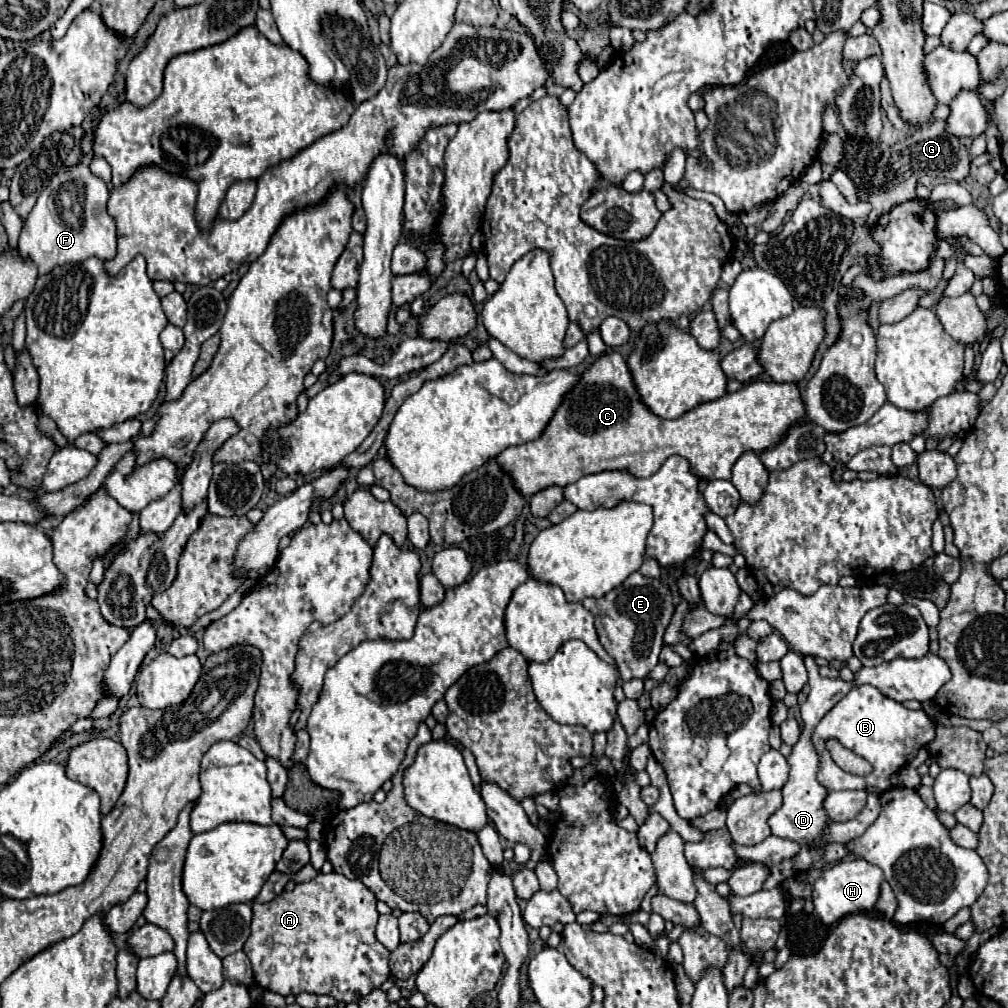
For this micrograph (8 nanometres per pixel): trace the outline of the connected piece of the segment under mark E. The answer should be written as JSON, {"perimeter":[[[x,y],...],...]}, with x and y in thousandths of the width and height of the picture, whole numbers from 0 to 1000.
{"perimeter":[[[634,567],[626,569],[616,581],[598,593],[580,593],[578,601],[590,611],[590,625],[596,641],[612,655],[616,673],[640,673],[652,659],[658,643],[658,629],[668,613],[666,585],[652,573],[640,573]]]}

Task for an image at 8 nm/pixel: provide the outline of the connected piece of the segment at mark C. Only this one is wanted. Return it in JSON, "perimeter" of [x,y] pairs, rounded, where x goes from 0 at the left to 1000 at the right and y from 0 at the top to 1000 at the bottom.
{"perimeter":[[[614,349],[598,351],[584,367],[574,373],[570,385],[561,393],[559,401],[543,421],[541,429],[523,440],[507,442],[495,452],[491,452],[493,460],[499,468],[503,468],[511,480],[511,484],[521,492],[527,494],[531,488],[541,486],[545,482],[563,482],[572,478],[580,470],[590,470],[598,466],[624,466],[634,474],[642,474],[654,466],[660,454],[674,450],[686,458],[689,470],[697,476],[725,476],[725,464],[739,448],[759,448],[771,442],[779,431],[787,425],[801,419],[799,401],[795,397],[795,387],[787,379],[767,379],[767,377],[747,377],[733,385],[727,391],[719,391],[711,397],[693,401],[691,405],[684,407],[676,415],[658,417],[644,409],[644,405],[636,399],[622,359],[616,355]]]}

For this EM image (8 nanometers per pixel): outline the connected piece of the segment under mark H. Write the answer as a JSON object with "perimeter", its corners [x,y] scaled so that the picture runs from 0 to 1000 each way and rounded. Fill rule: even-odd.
{"perimeter":[[[846,853],[846,855],[834,855],[814,867],[814,871],[807,877],[807,897],[809,907],[818,919],[830,917],[834,911],[850,905],[862,905],[868,901],[876,877],[876,865],[862,857],[860,853]]]}

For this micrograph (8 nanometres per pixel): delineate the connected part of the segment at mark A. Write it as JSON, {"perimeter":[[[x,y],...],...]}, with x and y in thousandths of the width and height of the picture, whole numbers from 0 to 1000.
{"perimeter":[[[316,865],[309,875],[295,877],[289,885],[281,883],[269,895],[251,897],[249,929],[241,938],[241,944],[249,952],[251,970],[257,978],[279,988],[309,984],[324,986],[344,996],[356,994],[386,970],[386,942],[380,942],[372,931],[372,915],[376,911],[372,897],[374,891],[364,883],[364,879],[332,865]]]}

